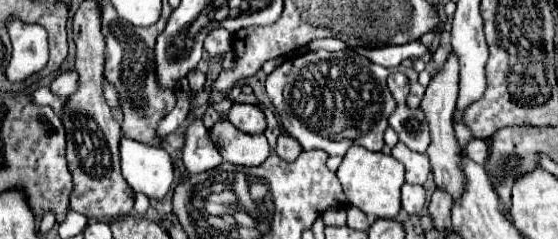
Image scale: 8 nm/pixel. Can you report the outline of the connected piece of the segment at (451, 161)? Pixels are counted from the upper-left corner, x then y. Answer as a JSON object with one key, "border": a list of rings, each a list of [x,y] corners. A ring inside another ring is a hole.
{"border":[[[449,55],[445,67],[431,79],[431,83],[425,91],[425,97],[421,101],[421,109],[423,109],[429,129],[431,129],[431,145],[427,149],[427,157],[433,167],[435,183],[439,189],[447,191],[453,199],[457,199],[463,193],[463,173],[459,169],[461,147],[459,147],[459,143],[455,139],[455,131],[453,131],[453,111],[455,111],[455,103],[457,103],[457,91],[459,91],[459,63],[457,63],[455,55]]]}

